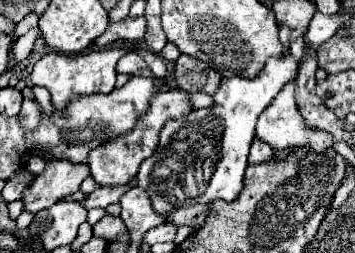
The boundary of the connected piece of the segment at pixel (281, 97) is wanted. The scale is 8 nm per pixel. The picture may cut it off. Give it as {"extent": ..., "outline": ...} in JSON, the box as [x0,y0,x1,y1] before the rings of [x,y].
{"extent":[256,78,334,152],"outline":[[[296,78],[290,80],[290,84],[286,84],[286,88],[282,88],[282,92],[272,100],[272,104],[262,112],[262,116],[258,118],[256,124],[256,138],[266,142],[268,146],[276,148],[296,148],[296,146],[306,146],[314,152],[326,152],[328,148],[332,148],[334,138],[328,132],[322,130],[314,130],[308,128],[306,120],[302,120],[302,114],[298,112],[298,104],[296,104]]]}

